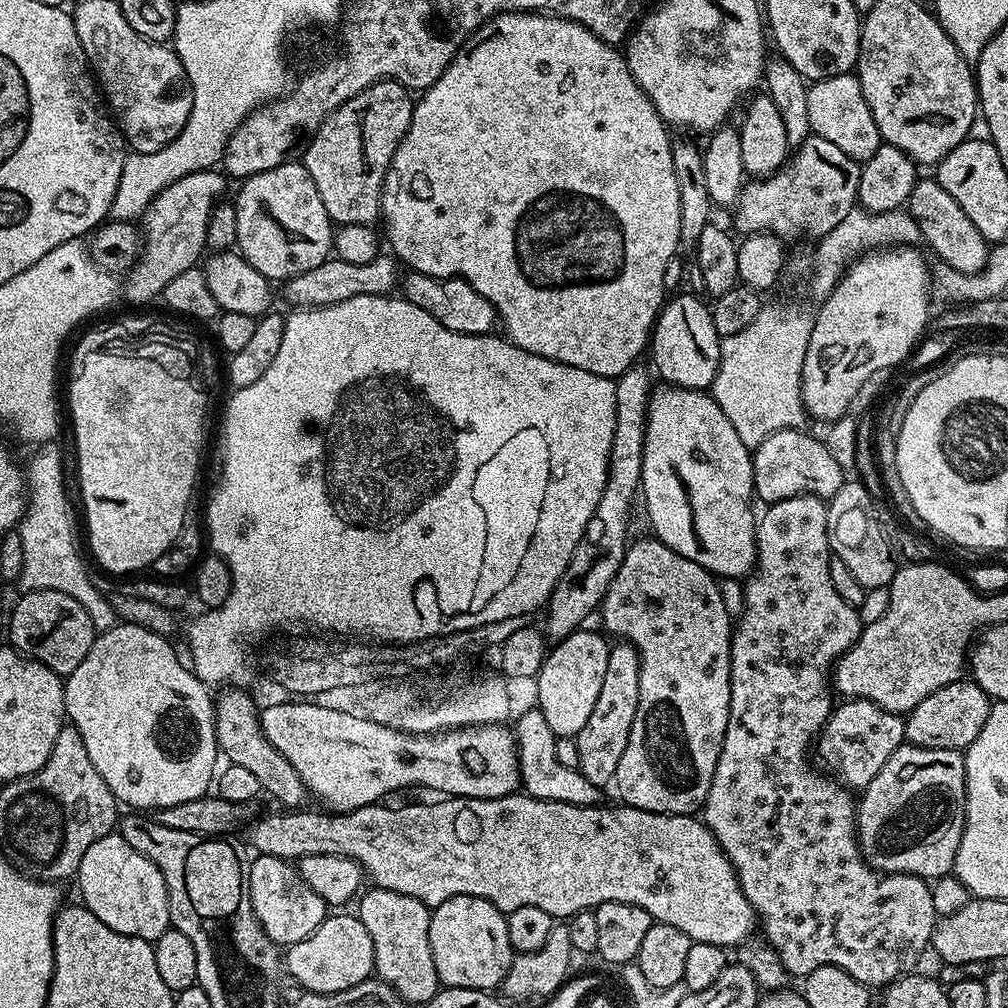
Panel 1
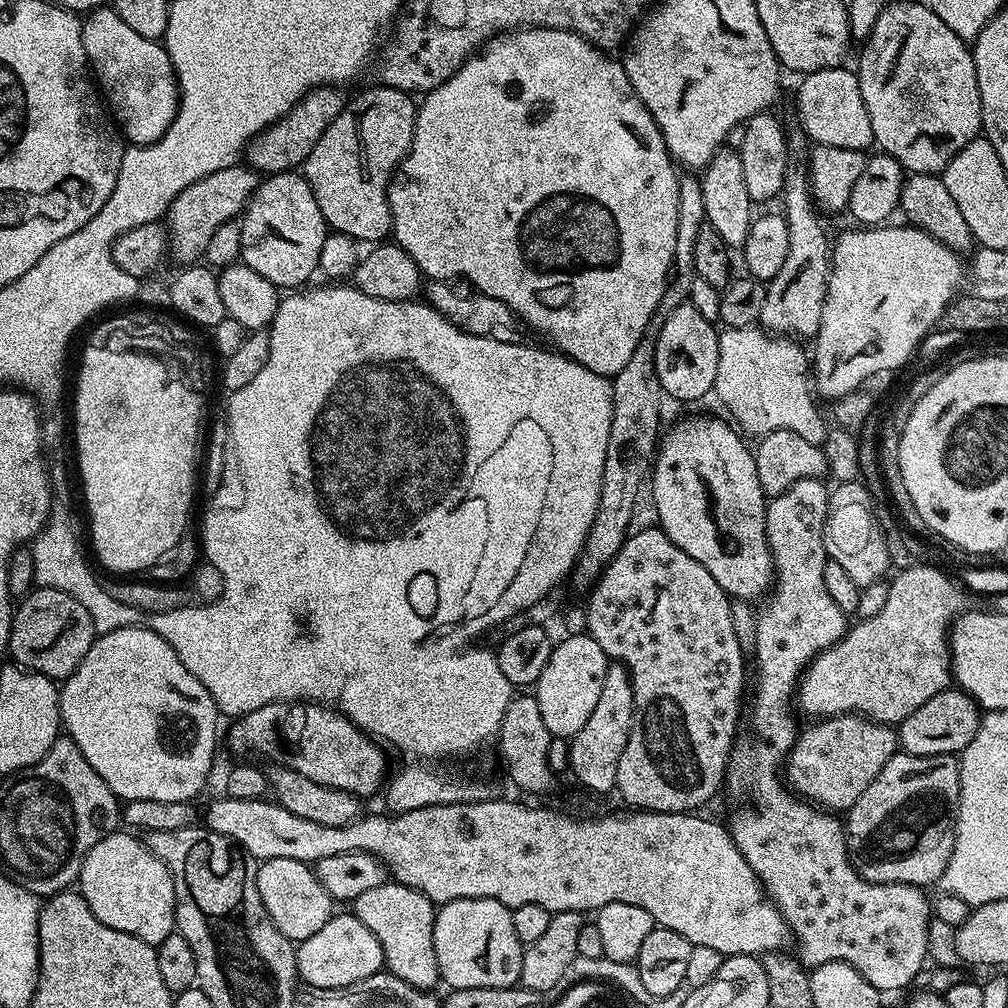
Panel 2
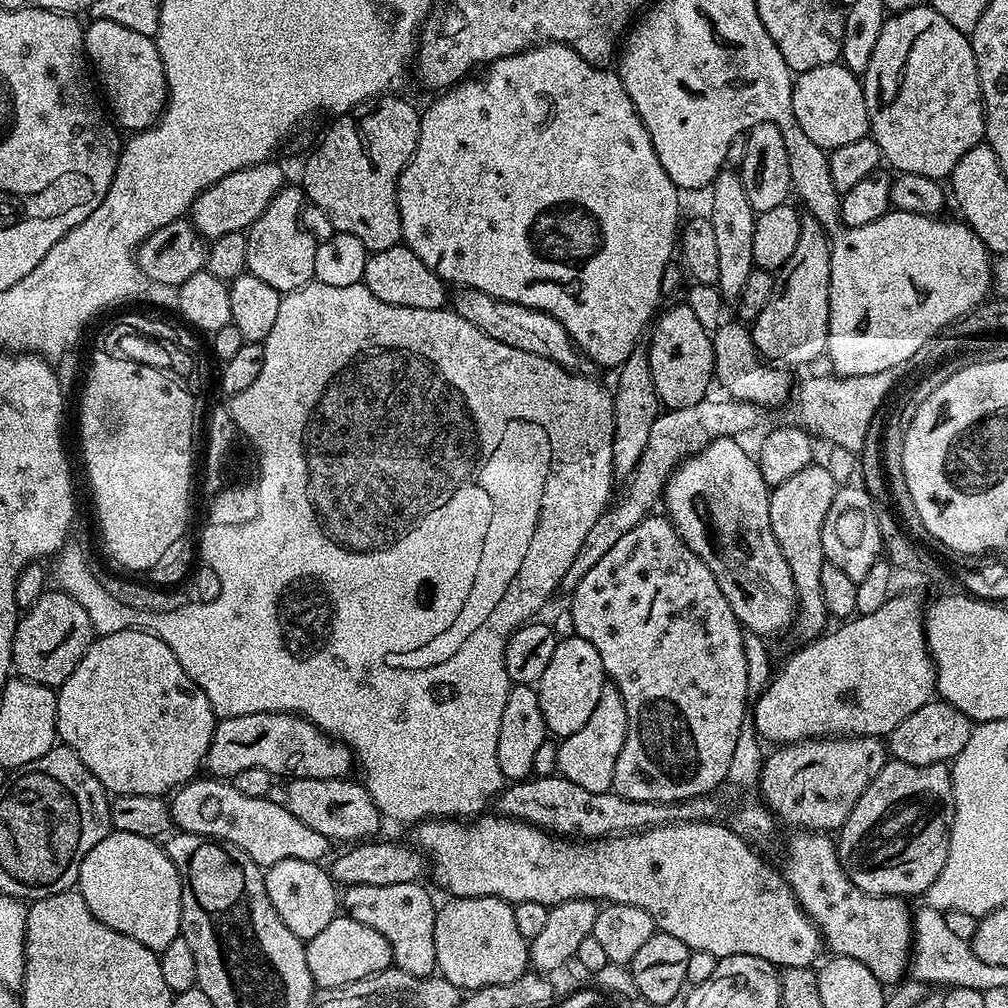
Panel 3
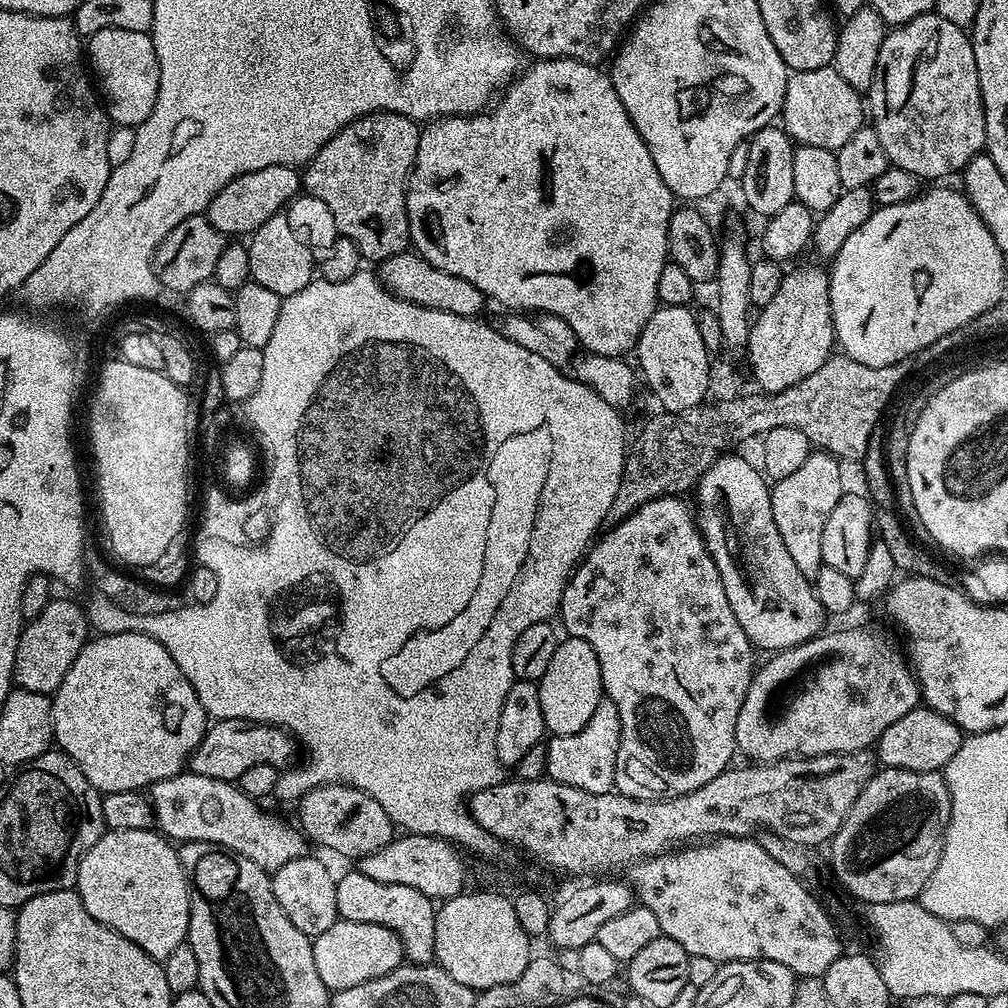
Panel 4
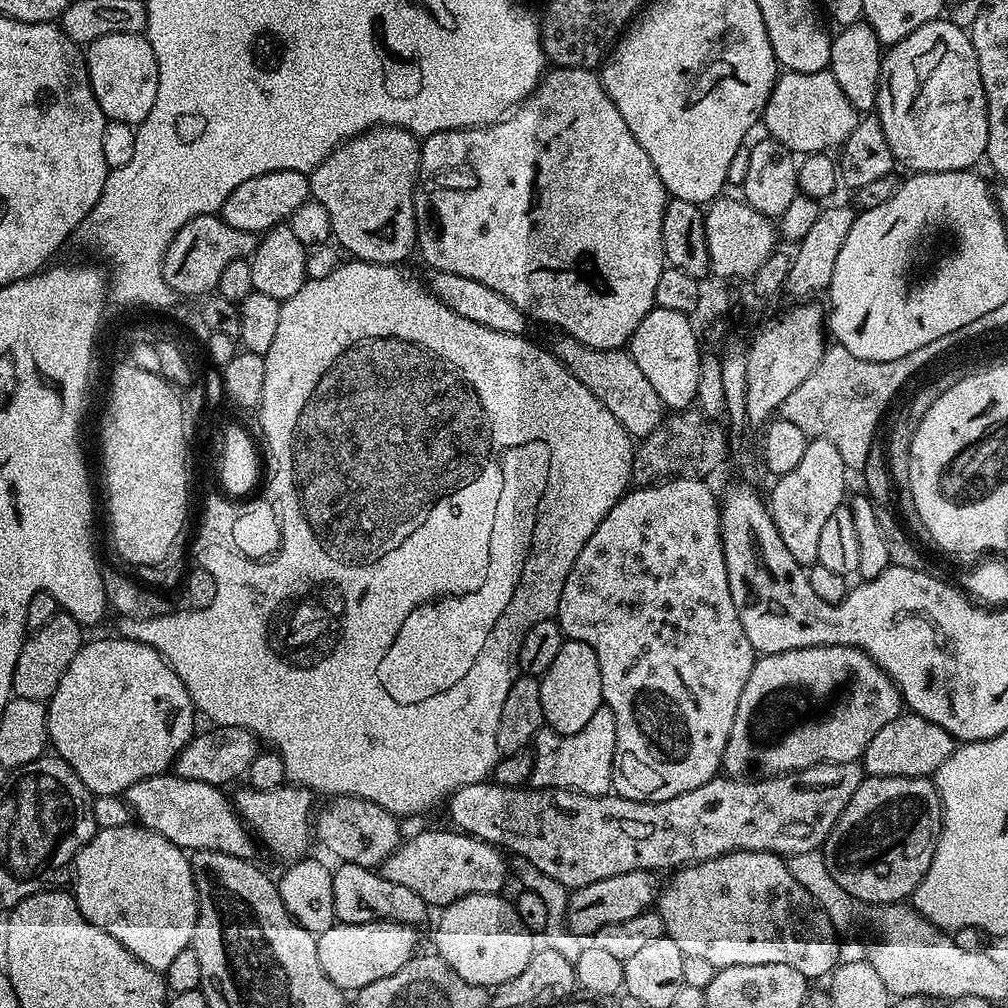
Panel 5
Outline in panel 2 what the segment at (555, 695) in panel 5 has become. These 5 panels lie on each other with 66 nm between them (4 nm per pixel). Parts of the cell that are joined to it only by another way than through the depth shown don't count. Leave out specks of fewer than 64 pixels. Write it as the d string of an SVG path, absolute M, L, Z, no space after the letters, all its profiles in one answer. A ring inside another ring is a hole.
M590 635L568 636L553 643L550 662L546 662L546 670L542 670L534 685L538 710L542 710L542 722L546 722L546 730L550 730L552 737L571 738L586 726L590 714L594 714L594 706L598 706L609 663L602 646L598 646Z

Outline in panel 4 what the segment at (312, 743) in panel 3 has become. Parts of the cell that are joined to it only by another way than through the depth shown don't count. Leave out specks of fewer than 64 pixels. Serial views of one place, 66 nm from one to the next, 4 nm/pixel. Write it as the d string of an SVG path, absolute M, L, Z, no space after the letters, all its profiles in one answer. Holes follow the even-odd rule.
M218 720L205 731L193 750L190 771L202 774L202 778L236 782L248 767L255 764L269 764L281 770L287 769L297 759L296 752L298 753L296 737L283 728L273 724L256 724L253 720Z

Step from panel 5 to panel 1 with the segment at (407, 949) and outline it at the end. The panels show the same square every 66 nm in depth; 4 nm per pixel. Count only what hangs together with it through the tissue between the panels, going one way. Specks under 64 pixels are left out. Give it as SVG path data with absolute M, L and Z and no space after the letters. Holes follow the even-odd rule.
M344 914L325 915L323 922L302 942L287 945L286 972L292 975L291 979L306 990L314 990L322 994L330 994L338 990L350 990L350 986L358 986L362 981L369 979L374 972L374 942L370 938L366 926L362 926L359 915L340 916Z

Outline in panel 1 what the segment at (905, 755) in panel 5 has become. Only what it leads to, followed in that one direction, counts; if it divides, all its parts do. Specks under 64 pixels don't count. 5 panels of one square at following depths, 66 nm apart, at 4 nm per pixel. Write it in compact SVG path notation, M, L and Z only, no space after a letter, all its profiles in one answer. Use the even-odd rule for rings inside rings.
M961 678L950 682L950 686L942 686L942 690L934 690L930 698L922 698L914 710L907 713L904 721L904 738L907 743L919 748L959 748L967 750L978 738L982 726L986 726L986 718L993 706L993 699L976 685L971 678Z

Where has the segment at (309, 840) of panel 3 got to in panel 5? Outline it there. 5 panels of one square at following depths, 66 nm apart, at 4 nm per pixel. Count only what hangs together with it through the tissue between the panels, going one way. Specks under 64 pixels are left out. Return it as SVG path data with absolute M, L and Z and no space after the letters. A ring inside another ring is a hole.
M175 774L142 778L122 793L137 825L162 834L174 846L189 853L214 850L243 860L255 857L257 841L249 827L236 815L233 801L223 796L221 789L206 782L190 782Z

